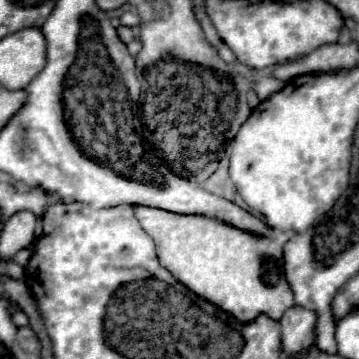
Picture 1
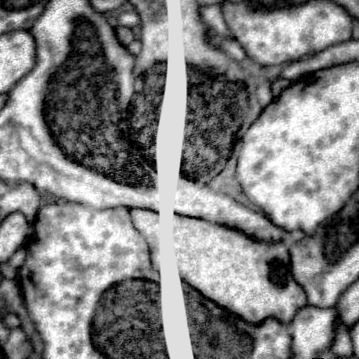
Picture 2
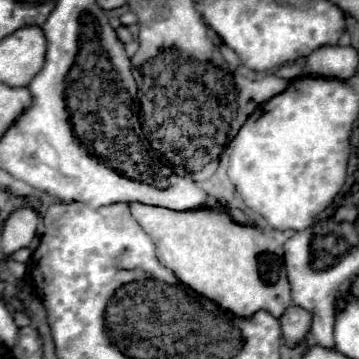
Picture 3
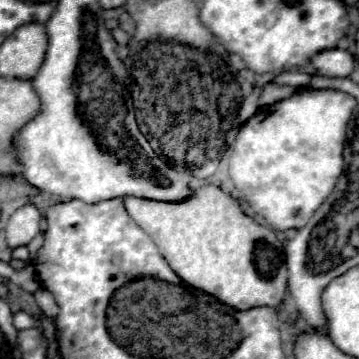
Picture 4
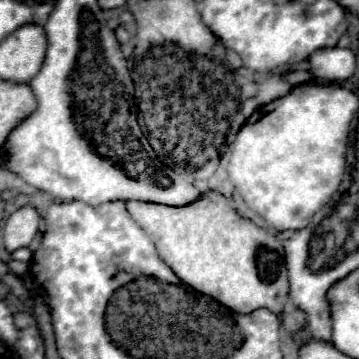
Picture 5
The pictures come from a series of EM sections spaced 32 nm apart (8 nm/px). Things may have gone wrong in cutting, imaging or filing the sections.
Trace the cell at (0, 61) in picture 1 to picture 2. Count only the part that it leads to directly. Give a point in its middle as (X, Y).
(4, 60)

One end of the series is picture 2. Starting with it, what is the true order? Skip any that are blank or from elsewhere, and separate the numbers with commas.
2, 1, 3, 5, 4

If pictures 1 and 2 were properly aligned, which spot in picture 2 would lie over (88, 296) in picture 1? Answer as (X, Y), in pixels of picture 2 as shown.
(79, 297)

